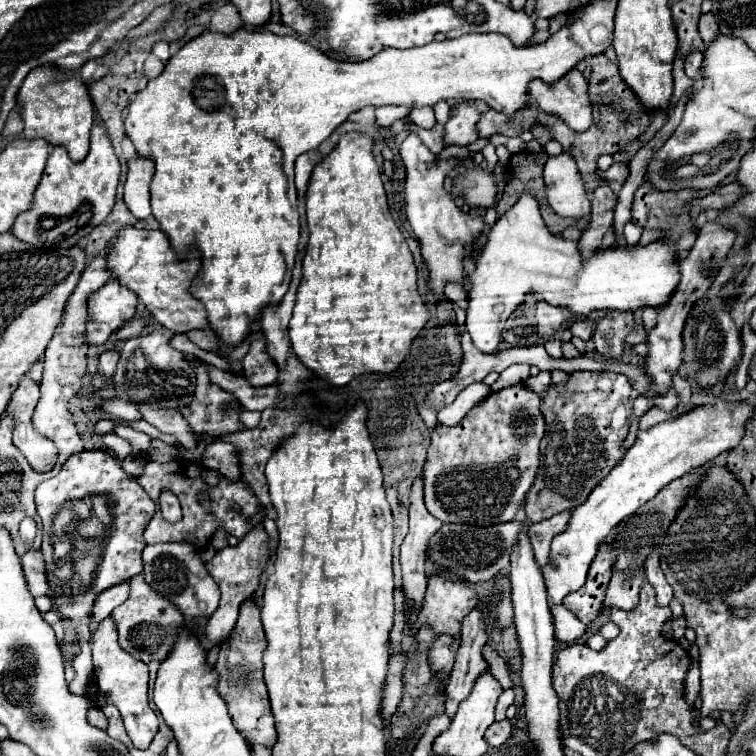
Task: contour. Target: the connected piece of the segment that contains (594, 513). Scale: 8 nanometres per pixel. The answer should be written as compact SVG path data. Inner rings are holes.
M722 398L716 404L696 406L676 420L666 420L650 430L638 432L636 442L624 454L622 462L616 464L610 474L594 486L586 502L576 506L570 514L564 532L556 534L550 548L550 560L542 566L542 576L550 604L562 604L564 596L582 588L588 576L588 568L598 554L602 542L606 542L610 530L624 518L634 514L642 504L654 498L666 484L688 474L690 470L714 460L720 452L738 446L744 424L750 420L754 408L746 402L726 402Z

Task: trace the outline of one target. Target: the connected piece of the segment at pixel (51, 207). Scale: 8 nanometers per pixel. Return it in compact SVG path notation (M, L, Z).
M98 118L90 130L88 156L82 162L74 162L64 146L54 146L52 154L48 156L42 180L34 192L32 208L16 216L12 234L26 244L42 248L72 248L80 238L88 236L98 224L106 220L114 206L118 180L120 162L114 154L106 126Z

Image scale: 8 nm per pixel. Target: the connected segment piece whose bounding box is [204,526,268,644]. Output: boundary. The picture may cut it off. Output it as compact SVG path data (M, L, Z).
M262 526L258 528L252 528L240 542L238 546L228 546L224 548L222 552L218 552L208 564L206 564L206 570L210 572L210 576L214 578L214 582L218 584L220 588L220 604L216 608L216 612L208 618L208 624L206 624L206 630L204 630L204 636L208 642L212 644L222 644L230 632L234 630L236 626L236 620L238 620L238 608L244 600L248 600L252 596L252 592L258 588L258 582L260 582L260 576L266 568L266 560L268 560L268 534L264 532Z

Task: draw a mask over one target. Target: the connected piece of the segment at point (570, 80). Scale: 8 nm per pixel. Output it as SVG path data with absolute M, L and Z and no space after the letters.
M576 68L554 84L536 78L530 80L530 98L536 100L542 110L564 118L564 122L576 132L584 132L592 124L588 82Z

